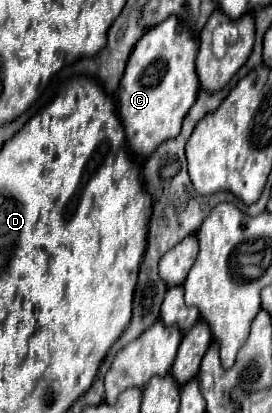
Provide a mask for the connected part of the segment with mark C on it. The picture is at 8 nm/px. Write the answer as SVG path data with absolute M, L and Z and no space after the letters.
M169 16L163 24L149 28L139 44L135 44L119 84L119 116L127 142L135 154L151 156L159 144L177 138L181 122L195 104L199 92L195 74L197 50L199 44L191 26L177 16Z

